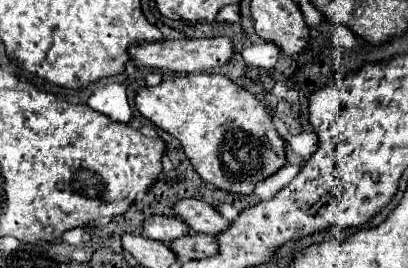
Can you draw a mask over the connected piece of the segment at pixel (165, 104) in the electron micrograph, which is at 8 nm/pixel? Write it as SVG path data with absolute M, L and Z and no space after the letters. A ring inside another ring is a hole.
M176 74L162 80L158 86L140 88L134 100L144 118L152 120L158 128L180 140L182 150L192 162L194 170L208 184L236 194L252 194L256 182L268 178L284 166L284 140L278 136L266 108L252 92L234 84L222 74Z

